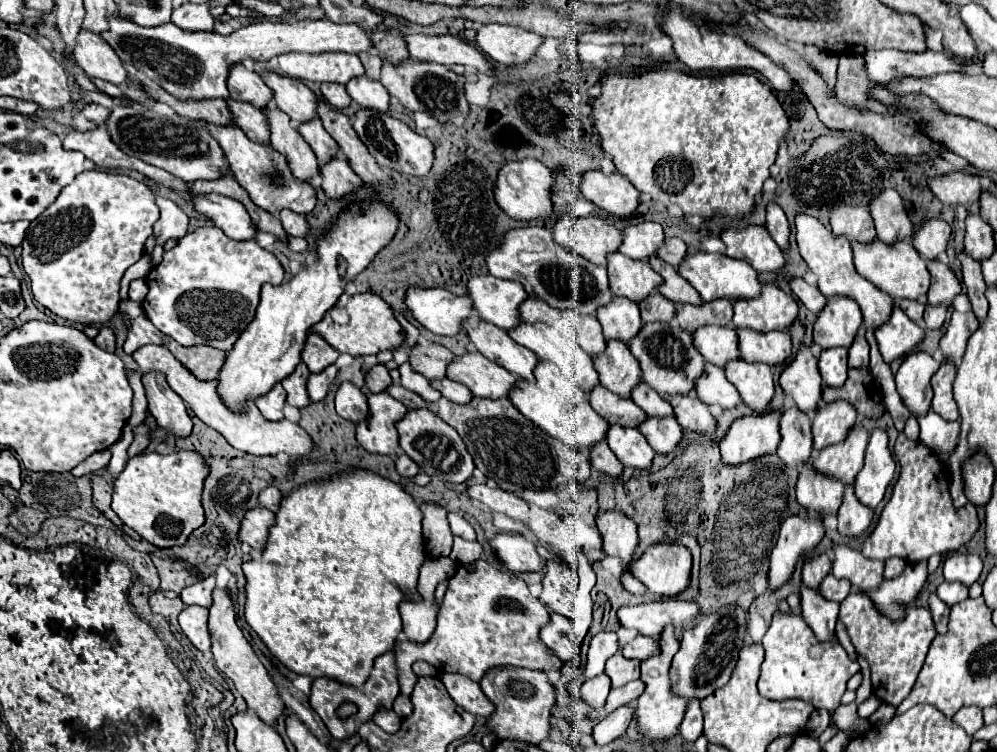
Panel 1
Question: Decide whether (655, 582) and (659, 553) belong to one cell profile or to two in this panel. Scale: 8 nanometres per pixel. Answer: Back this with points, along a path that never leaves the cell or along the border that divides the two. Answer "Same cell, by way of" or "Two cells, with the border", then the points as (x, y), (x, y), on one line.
Same cell, by way of (657, 568)

